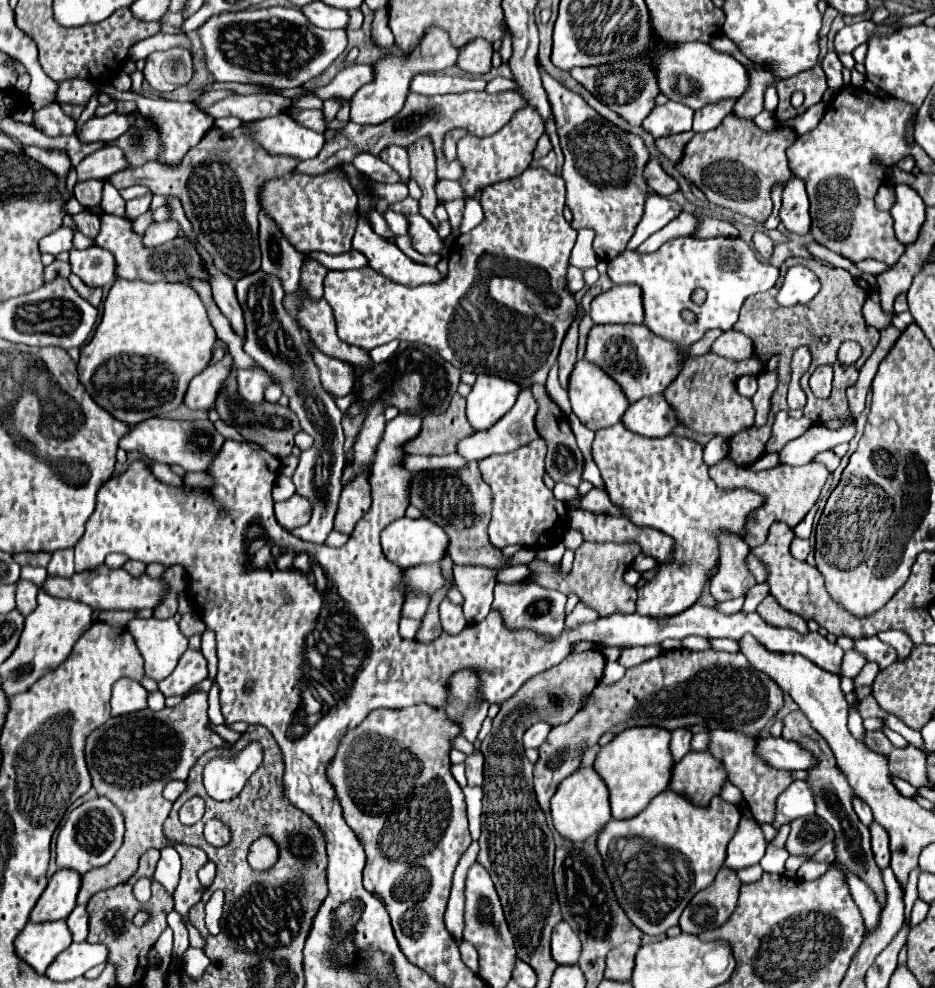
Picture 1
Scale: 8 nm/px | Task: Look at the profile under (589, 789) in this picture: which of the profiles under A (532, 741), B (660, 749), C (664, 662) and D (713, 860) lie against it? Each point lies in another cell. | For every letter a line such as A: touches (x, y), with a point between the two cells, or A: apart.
A: apart
B: touches (606, 787)
C: touches (558, 786)
D: touches (603, 827)

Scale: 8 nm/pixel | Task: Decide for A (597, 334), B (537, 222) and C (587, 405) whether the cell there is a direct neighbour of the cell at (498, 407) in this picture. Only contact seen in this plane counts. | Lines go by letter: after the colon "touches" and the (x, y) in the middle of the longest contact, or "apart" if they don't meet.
A: apart
B: touches (501, 377)
C: apart

